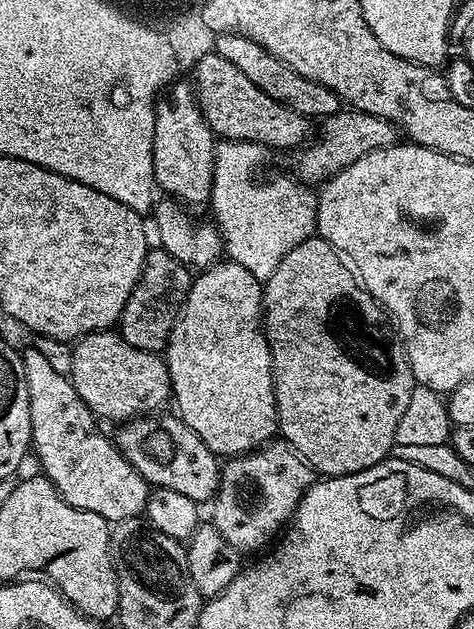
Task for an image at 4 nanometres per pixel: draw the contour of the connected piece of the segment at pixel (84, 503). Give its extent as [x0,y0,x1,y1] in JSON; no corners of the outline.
[22,346,151,522]

